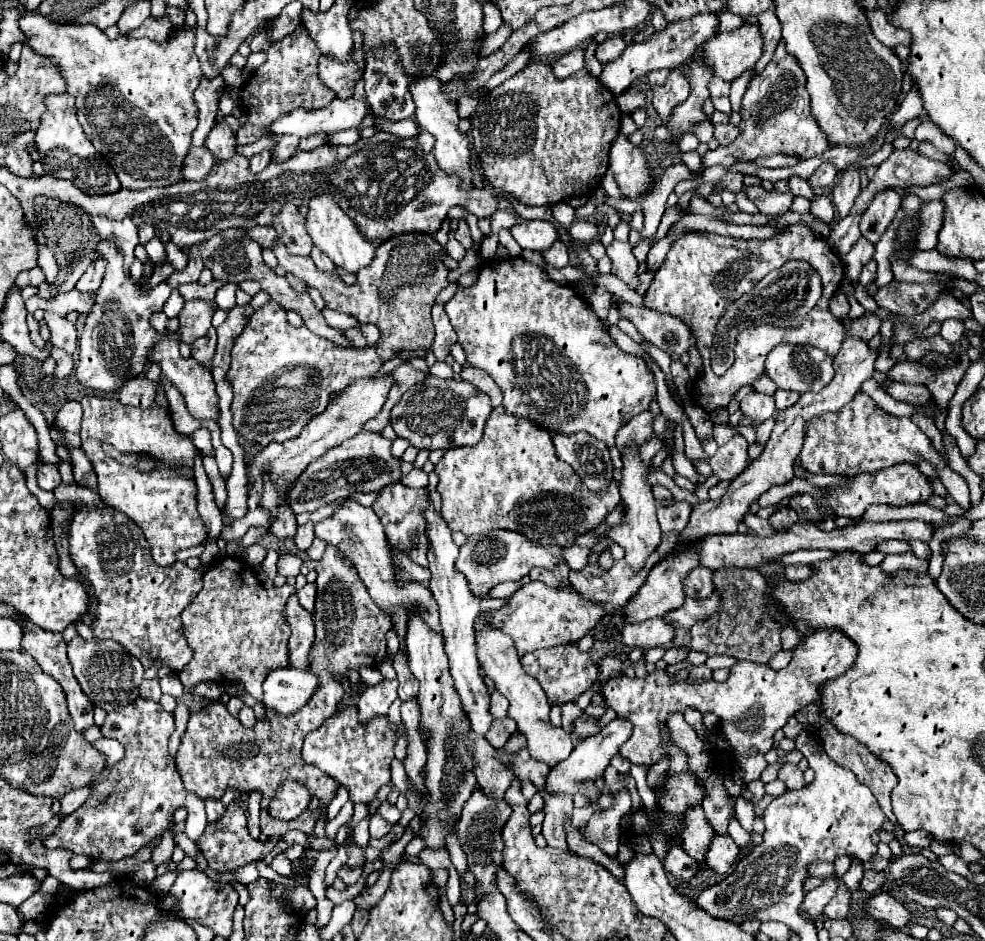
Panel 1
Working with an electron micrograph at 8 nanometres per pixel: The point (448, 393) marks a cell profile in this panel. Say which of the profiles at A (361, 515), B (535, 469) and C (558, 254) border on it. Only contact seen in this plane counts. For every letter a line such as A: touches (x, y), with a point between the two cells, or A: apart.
A: apart
B: touches (478, 441)
C: apart

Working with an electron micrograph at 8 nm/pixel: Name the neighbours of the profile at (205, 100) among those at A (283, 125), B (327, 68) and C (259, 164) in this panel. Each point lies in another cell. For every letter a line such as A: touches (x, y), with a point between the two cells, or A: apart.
A: apart
B: apart
C: apart

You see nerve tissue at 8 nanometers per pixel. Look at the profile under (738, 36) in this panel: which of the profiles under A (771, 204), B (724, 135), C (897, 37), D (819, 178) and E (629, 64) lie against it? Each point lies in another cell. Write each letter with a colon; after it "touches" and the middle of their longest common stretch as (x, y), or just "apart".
A: apart
B: apart
C: apart
D: apart
E: touches (705, 41)

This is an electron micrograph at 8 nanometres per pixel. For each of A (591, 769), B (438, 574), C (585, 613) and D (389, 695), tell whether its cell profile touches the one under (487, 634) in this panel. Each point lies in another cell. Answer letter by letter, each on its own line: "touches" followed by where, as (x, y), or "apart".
A: touches (566, 757)
B: touches (475, 643)
C: touches (502, 632)
D: apart

